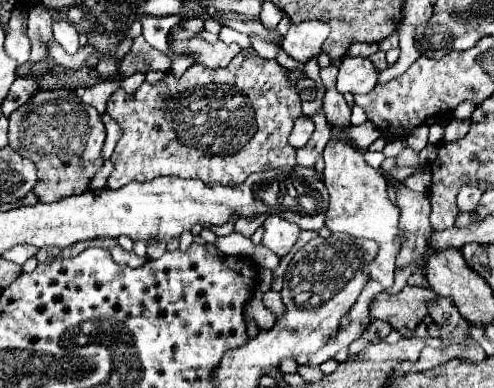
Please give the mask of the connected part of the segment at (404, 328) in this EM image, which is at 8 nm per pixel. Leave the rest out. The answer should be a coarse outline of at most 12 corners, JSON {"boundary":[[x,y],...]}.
{"boundary":[[405,286],[379,294],[371,316],[389,322],[403,338],[437,300],[431,288]]}

